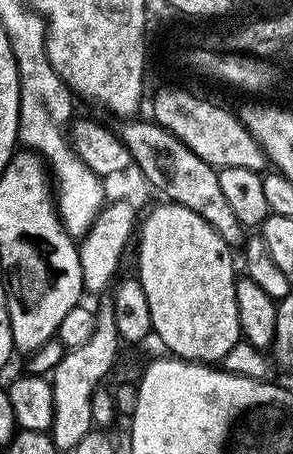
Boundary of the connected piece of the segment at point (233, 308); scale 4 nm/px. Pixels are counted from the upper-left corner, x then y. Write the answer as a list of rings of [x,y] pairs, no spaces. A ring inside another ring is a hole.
[[[163,201],[147,216],[142,216],[137,231],[139,239],[139,271],[137,277],[149,302],[152,332],[170,349],[172,356],[208,365],[218,364],[241,342],[235,292],[235,259],[233,249],[215,231],[213,225],[181,204]]]

